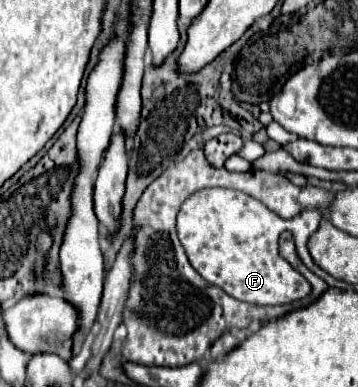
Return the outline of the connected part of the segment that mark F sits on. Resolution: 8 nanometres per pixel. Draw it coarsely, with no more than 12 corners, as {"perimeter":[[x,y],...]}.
{"perimeter":[[253,196],[183,202],[193,268],[233,298],[291,304],[311,284],[277,250],[287,220]]}

